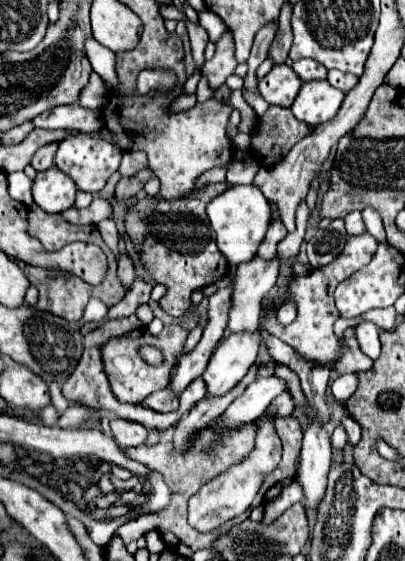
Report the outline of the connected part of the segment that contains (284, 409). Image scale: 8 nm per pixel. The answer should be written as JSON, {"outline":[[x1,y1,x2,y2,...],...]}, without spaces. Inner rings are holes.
{"outline":[[282,394,282,396,278,396,272,404,270,404,270,408,268,408,268,414,280,414,280,416,288,416,288,414,292,414,294,412,294,402,292,402,292,396,290,394]]}

